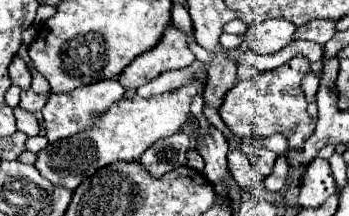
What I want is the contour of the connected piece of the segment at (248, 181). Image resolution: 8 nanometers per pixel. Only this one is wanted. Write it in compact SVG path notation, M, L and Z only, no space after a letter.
M238 147L228 151L228 169L232 173L232 179L242 189L252 189L262 183L262 177L254 171L254 165L248 161L248 157Z

